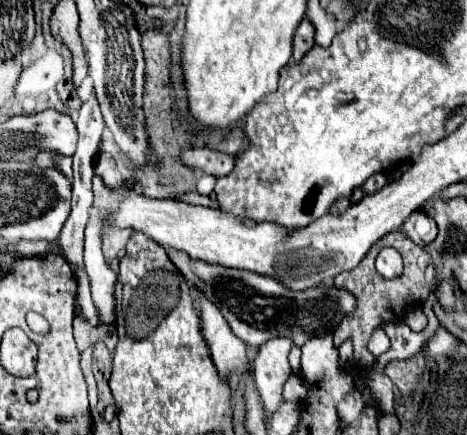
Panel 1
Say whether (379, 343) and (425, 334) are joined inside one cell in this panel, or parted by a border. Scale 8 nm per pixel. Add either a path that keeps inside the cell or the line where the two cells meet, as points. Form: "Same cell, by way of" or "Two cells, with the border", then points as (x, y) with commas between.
Two cells, with the border (377, 358), (380, 357), (380, 355), (387, 353), (391, 345), (389, 337), (386, 335), (386, 332), (381, 328)

